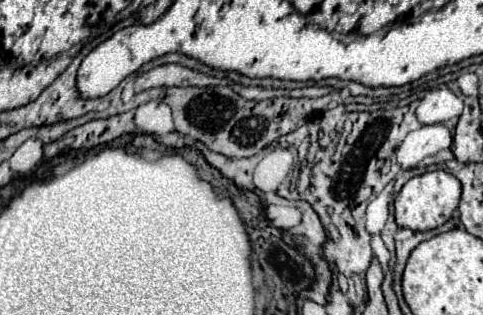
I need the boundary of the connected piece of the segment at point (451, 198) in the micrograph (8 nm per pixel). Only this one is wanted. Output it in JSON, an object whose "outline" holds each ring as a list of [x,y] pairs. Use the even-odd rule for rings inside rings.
{"outline":[[[431,171],[417,175],[409,179],[395,197],[395,221],[399,227],[407,227],[411,231],[437,229],[451,219],[453,211],[459,205],[459,197],[461,197],[461,183],[451,173]]]}

